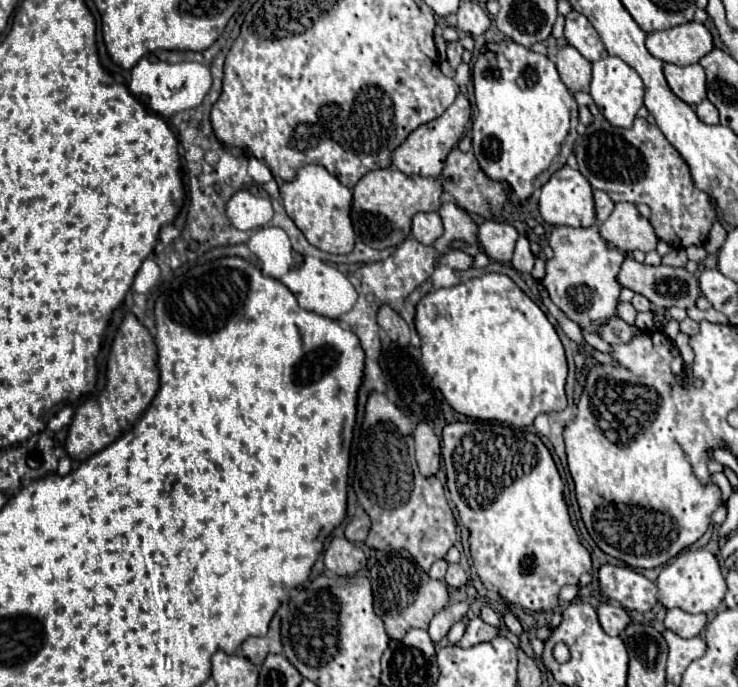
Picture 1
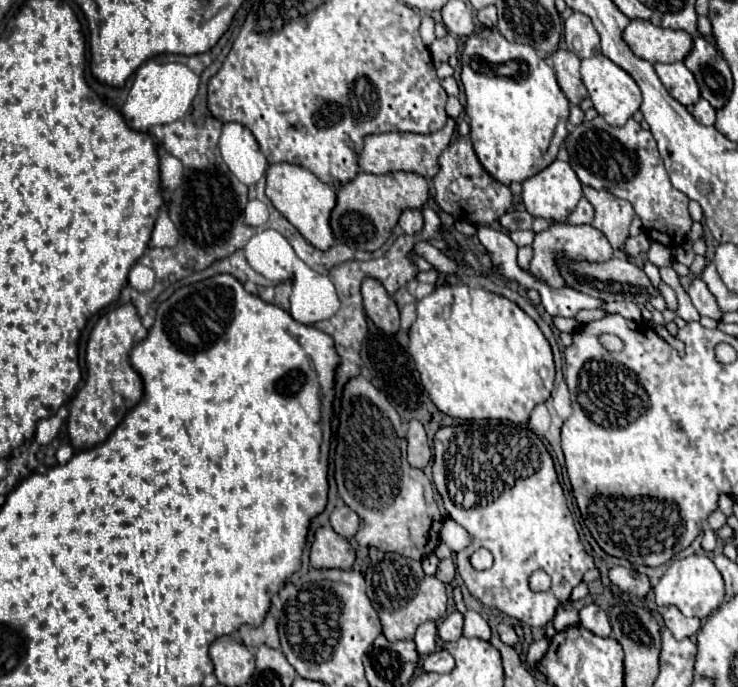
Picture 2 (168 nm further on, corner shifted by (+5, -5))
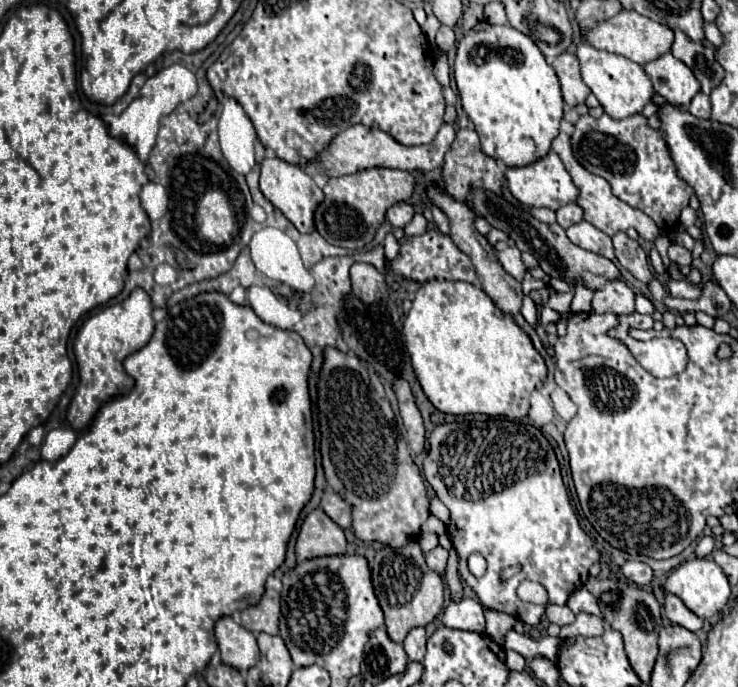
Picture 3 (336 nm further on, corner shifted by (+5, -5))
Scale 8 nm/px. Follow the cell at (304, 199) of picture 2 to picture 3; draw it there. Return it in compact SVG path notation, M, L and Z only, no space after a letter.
M264 158L260 164L260 190L300 232L314 230L314 210L324 200L324 192L300 166L294 166L282 158Z

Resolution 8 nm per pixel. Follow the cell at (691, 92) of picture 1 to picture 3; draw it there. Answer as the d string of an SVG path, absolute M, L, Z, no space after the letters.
M670 52L646 62L644 70L654 84L654 90L670 104L688 106L694 94L700 90L700 84L692 70L682 64L682 60L674 58Z

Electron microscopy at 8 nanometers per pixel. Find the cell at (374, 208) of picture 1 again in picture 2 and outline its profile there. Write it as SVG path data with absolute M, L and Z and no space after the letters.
M360 172L356 180L338 188L338 202L332 210L330 224L334 236L342 244L350 244L350 248L374 252L390 238L398 218L404 210L414 208L422 210L430 198L428 182L418 174L408 172L392 172L392 174L368 174Z

